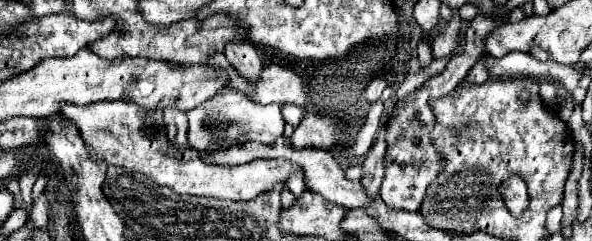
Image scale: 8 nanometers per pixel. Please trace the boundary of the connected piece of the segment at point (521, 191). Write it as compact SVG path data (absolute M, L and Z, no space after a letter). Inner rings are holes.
M513 174L509 180L505 180L499 186L499 194L501 194L501 198L503 198L503 202L509 208L509 212L511 212L513 218L519 218L527 210L527 206L529 206L527 184L517 174Z

